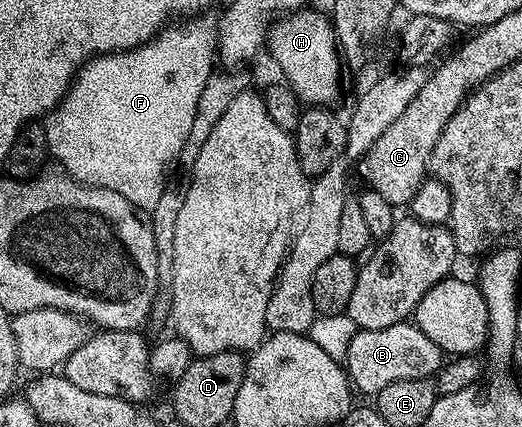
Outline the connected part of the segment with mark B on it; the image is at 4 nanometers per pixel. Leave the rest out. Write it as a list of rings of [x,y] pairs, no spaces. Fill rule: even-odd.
[[[405,320],[390,328],[377,330],[357,330],[346,348],[342,365],[348,375],[348,381],[357,391],[375,396],[394,381],[431,379],[444,365],[446,355],[411,321]]]

